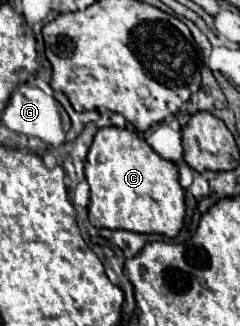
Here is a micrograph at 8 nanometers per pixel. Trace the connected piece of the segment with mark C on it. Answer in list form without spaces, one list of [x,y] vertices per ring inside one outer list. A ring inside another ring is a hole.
[[[113,126],[101,128],[93,138],[93,144],[85,160],[85,178],[91,186],[89,222],[95,228],[129,230],[129,232],[139,232],[139,234],[163,234],[169,238],[179,234],[183,226],[183,218],[185,218],[185,190],[179,184],[177,166],[171,160],[161,158],[133,130],[113,128]]]

